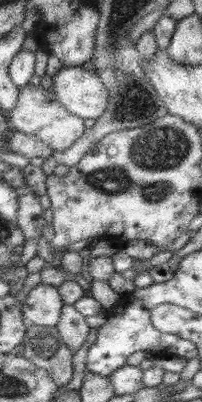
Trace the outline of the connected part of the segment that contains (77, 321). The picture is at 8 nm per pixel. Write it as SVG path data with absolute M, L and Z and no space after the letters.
M62 304L60 319L55 329L60 334L61 342L68 346L73 354L79 347L82 347L90 327L86 325L83 315L78 313L73 305Z

